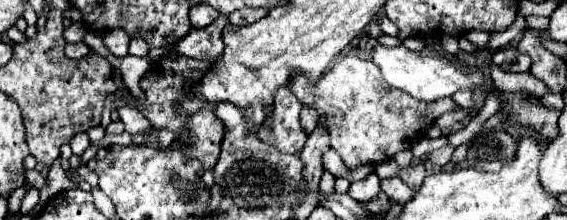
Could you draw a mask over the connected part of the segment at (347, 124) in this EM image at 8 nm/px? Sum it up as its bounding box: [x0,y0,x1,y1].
[289,56,457,168]

